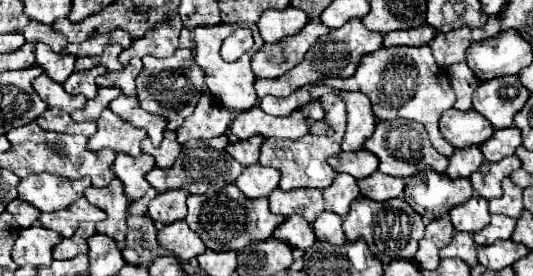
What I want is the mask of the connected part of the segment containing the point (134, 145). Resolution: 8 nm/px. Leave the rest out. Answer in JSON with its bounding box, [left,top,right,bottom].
[88,109,146,157]

